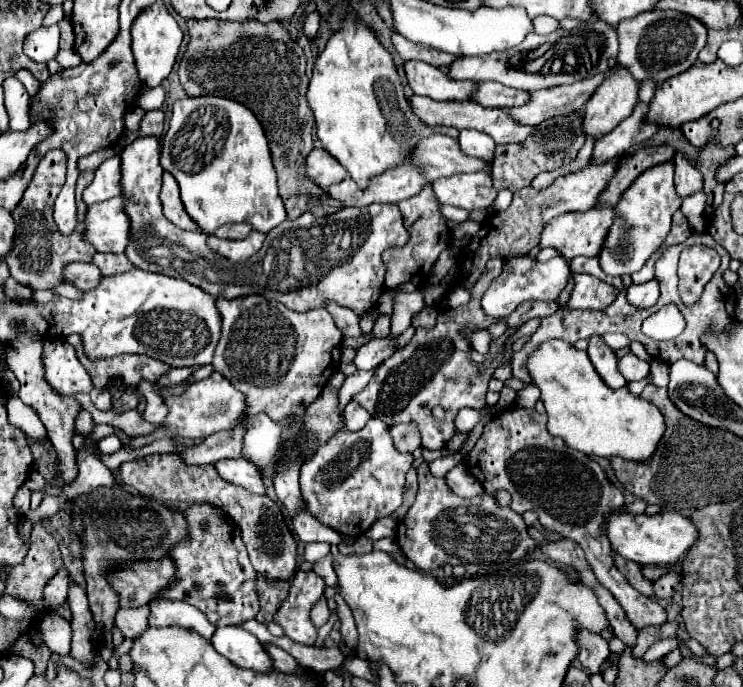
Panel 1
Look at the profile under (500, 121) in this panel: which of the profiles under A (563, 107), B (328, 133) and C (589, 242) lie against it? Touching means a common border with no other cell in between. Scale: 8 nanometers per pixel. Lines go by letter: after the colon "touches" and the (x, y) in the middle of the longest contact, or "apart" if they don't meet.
A: touches (518, 120)
B: touches (426, 122)
C: apart

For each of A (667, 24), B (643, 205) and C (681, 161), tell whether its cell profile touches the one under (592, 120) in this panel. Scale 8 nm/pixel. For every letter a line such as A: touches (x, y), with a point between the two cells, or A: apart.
A: touches (628, 72)
B: apart
C: apart

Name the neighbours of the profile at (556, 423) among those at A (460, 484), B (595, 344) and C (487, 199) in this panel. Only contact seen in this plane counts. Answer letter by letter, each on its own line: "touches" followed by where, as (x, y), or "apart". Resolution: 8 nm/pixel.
A: apart
B: touches (600, 376)
C: apart

